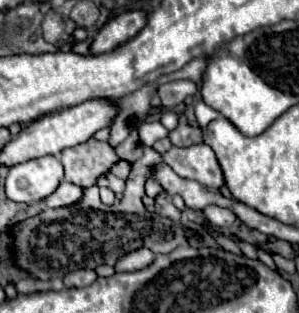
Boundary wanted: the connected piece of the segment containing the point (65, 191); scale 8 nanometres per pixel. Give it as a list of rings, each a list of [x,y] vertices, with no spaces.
[[[61,182],[61,186],[49,198],[45,198],[45,204],[49,208],[67,208],[77,200],[81,200],[81,196],[83,196],[81,186],[75,186],[71,182]]]

